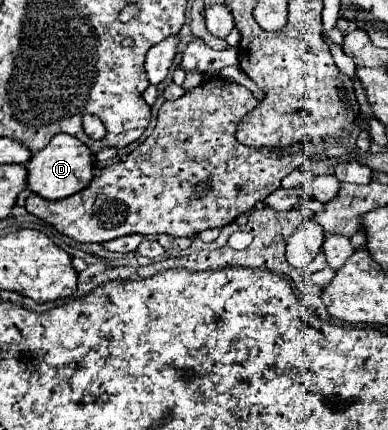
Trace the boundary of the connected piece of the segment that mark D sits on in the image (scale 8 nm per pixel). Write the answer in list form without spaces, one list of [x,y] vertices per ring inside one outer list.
[[[58,133],[54,137],[54,141],[50,141],[48,147],[34,153],[30,163],[26,163],[28,189],[44,199],[50,199],[50,201],[70,197],[78,191],[82,191],[84,187],[88,187],[88,183],[94,179],[92,165],[94,165],[92,151],[82,141],[78,141],[76,137],[72,137],[68,133]]]

